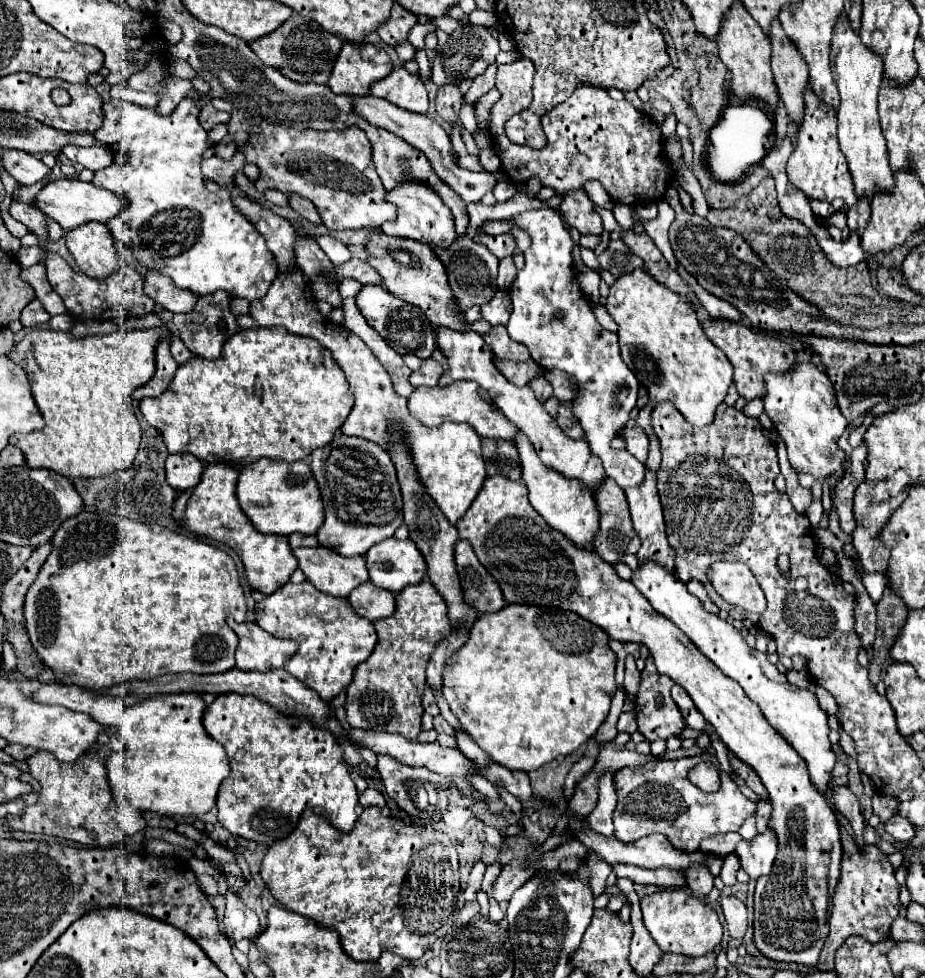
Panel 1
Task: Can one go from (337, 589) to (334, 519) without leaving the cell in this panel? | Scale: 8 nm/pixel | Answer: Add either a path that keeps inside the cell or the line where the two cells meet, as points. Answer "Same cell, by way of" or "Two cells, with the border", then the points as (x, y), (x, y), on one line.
Two cells, with the border (319, 546), (332, 549), (333, 551), (336, 551), (337, 553), (339, 553), (340, 556), (343, 557), (364, 556)

